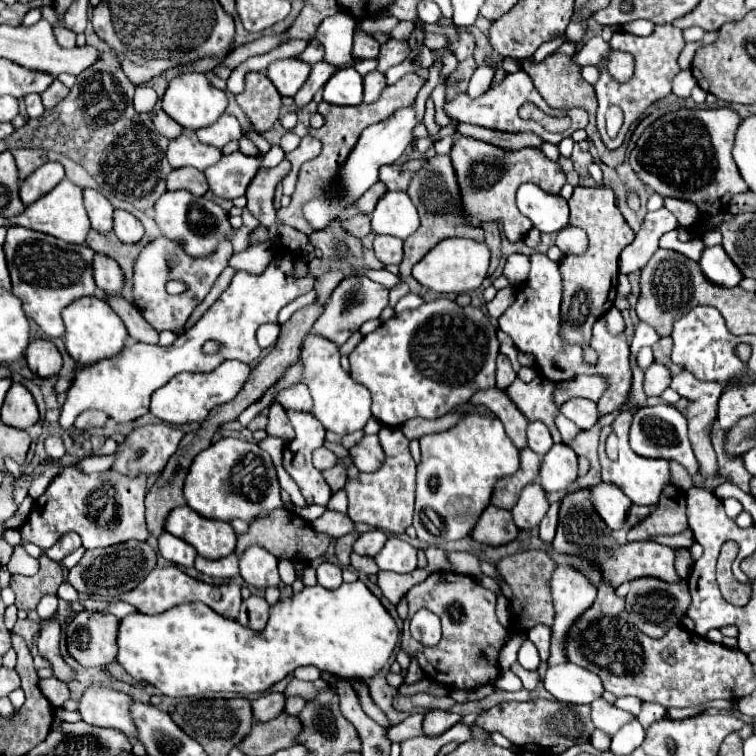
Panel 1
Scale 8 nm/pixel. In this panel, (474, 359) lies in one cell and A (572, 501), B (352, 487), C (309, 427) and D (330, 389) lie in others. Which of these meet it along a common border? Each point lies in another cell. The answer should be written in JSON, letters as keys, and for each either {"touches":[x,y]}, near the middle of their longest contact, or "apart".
{"A":"apart","B":{"touches":[392,426]},"C":"apart","D":{"touches":[366,388]}}

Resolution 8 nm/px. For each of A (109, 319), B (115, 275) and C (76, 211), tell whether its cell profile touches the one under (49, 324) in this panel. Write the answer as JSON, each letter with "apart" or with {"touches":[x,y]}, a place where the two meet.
{"A":{"touches":[66,307]},"B":{"touches":[92,272]},"C":{"touches":[48,234]}}

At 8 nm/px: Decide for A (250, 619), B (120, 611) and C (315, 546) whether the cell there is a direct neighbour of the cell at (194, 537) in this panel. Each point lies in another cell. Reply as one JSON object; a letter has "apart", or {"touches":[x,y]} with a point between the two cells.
{"A":"apart","B":"apart","C":{"touches":[235,542]}}

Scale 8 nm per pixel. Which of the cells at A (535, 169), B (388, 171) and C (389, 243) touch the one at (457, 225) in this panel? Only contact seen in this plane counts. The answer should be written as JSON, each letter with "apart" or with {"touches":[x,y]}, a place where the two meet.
{"A":{"touches":[461,196]},"B":{"touches":[414,173]},"C":{"touches":[403,252]}}

